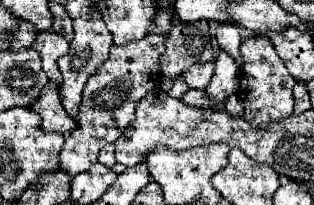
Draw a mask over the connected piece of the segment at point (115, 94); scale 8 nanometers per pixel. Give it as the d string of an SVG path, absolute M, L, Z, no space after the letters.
M146 34L142 40L134 40L122 46L110 48L110 58L92 74L82 92L82 104L78 110L78 128L66 136L64 148L60 152L60 168L74 178L80 172L86 172L98 158L98 152L108 142L116 142L124 128L134 120L134 108L146 92L156 88L160 76L158 58L164 52L162 34Z

